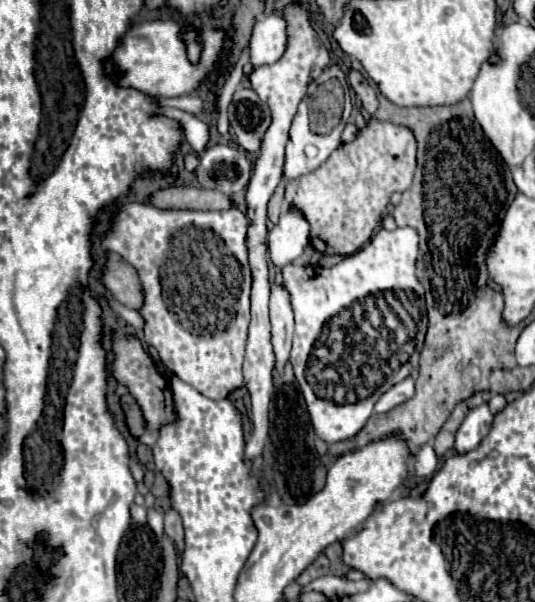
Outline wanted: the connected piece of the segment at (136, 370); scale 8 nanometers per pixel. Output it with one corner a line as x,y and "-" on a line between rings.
135,337
119,339
119,341
113,343
113,349
117,353
115,363
113,363
113,375
117,377
119,383
129,387
131,395
141,405
145,421
147,421
147,429
159,429
161,425
173,421
173,395
171,395
169,383
163,375
157,373
151,357
143,351
139,339
135,339

